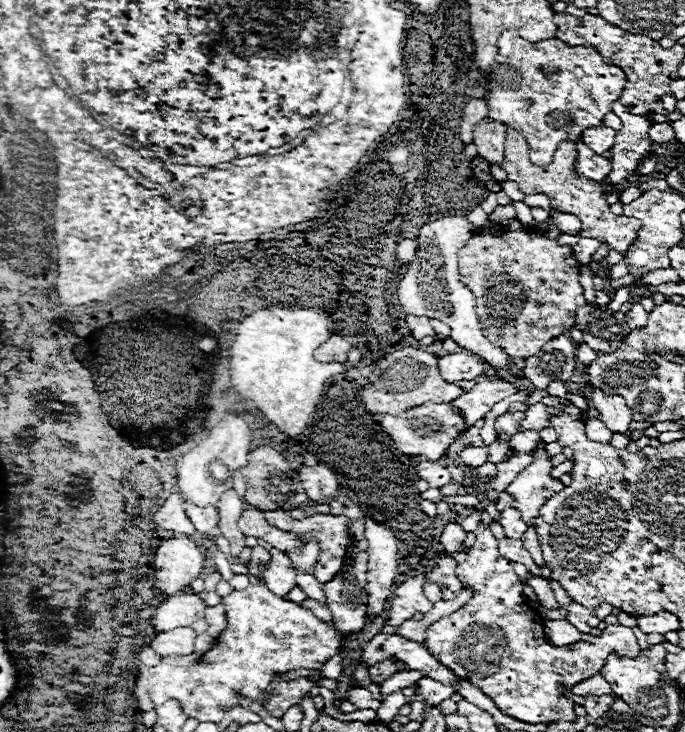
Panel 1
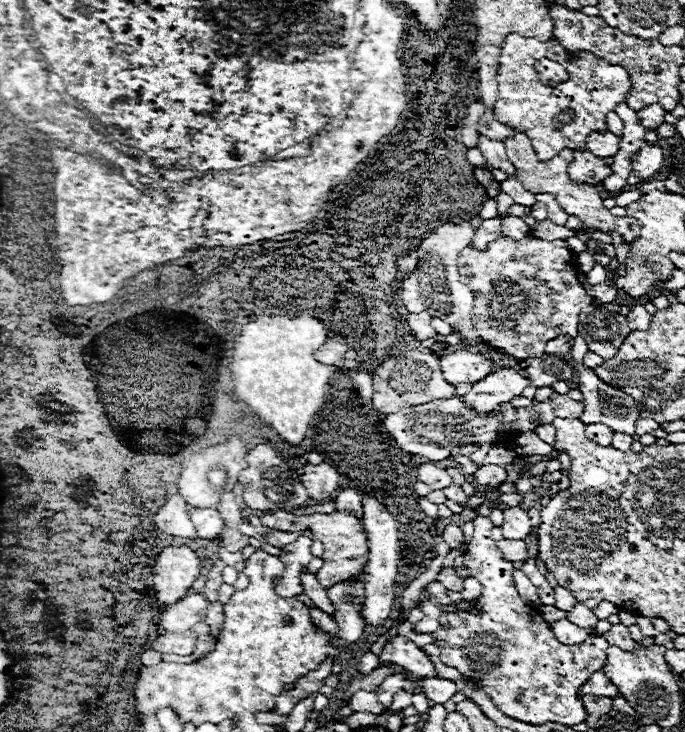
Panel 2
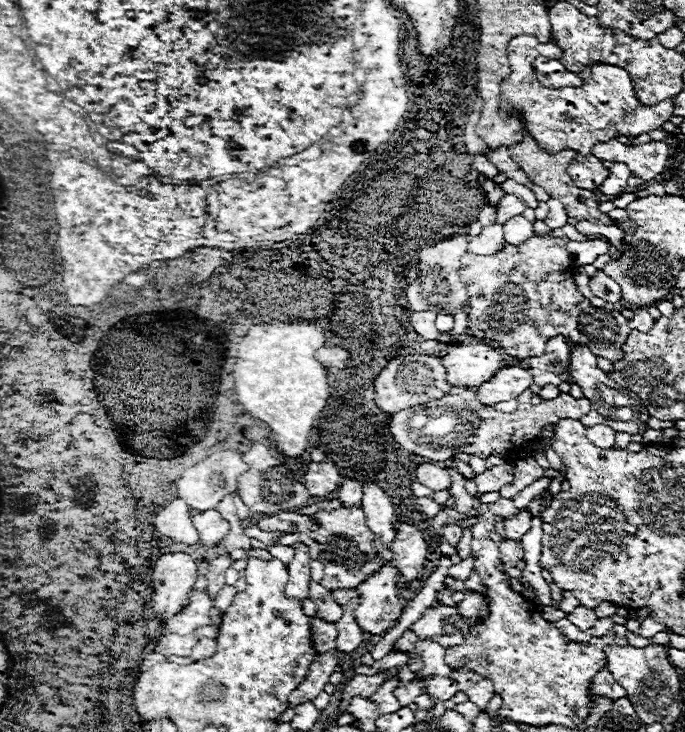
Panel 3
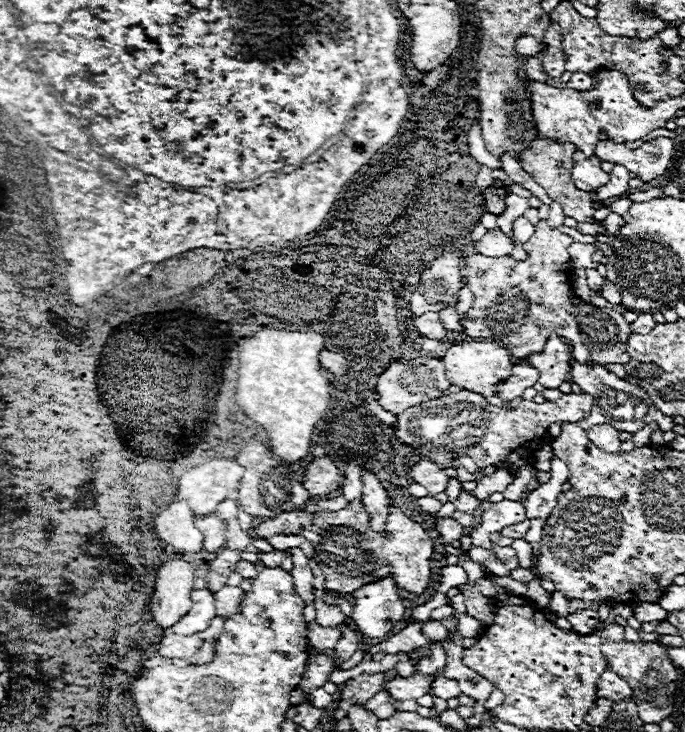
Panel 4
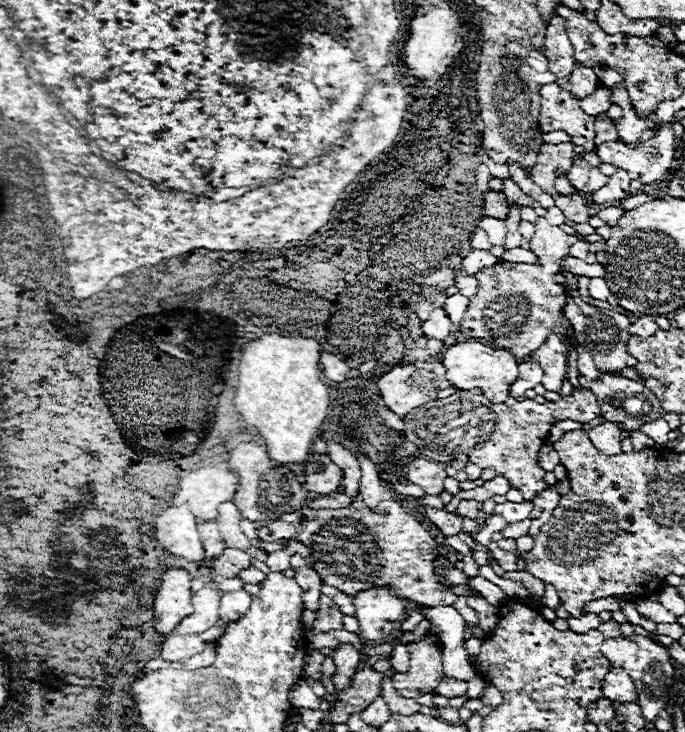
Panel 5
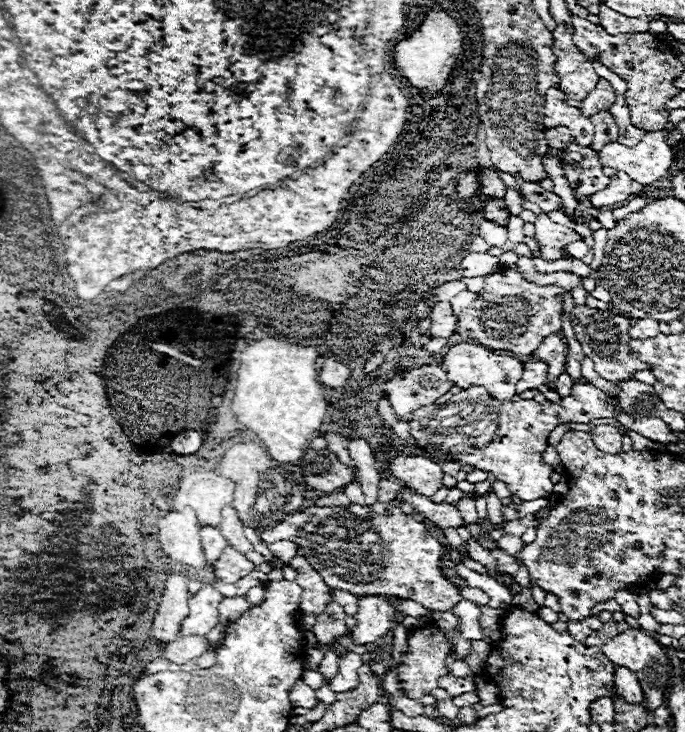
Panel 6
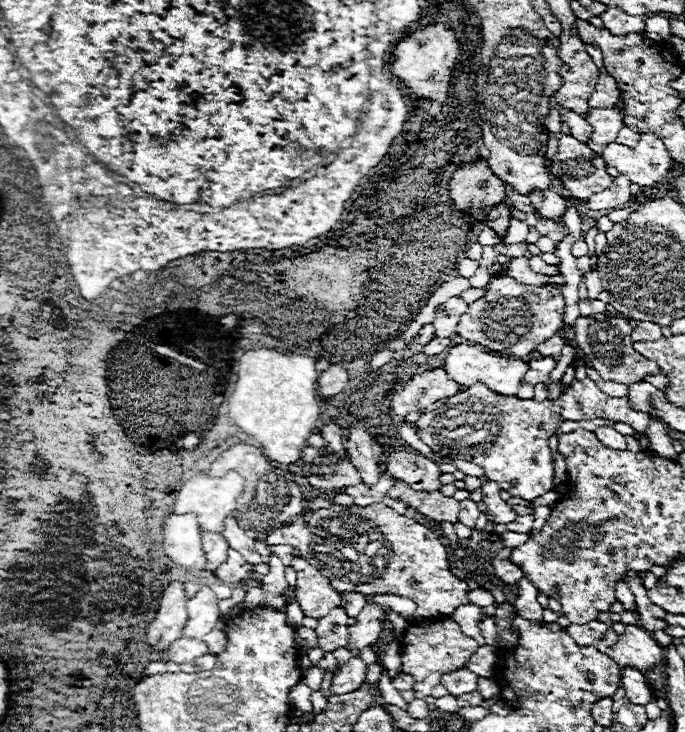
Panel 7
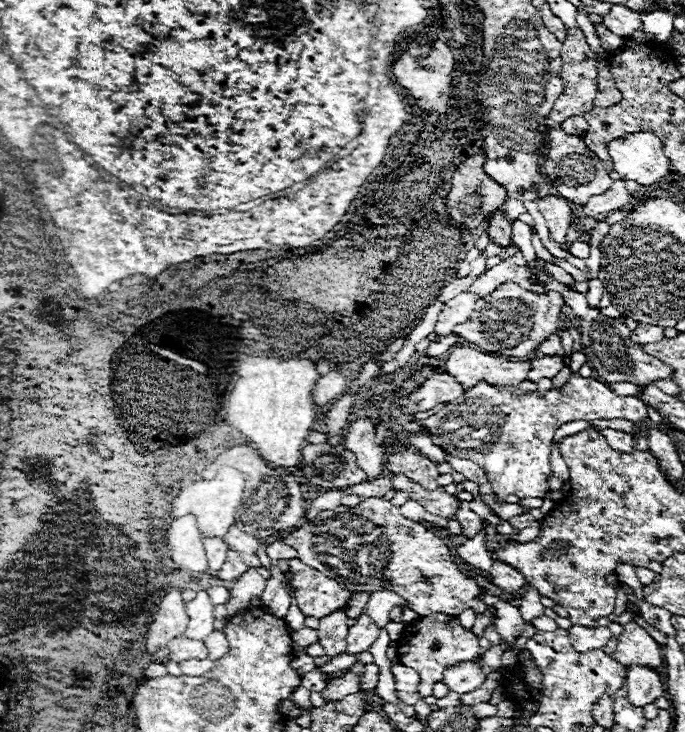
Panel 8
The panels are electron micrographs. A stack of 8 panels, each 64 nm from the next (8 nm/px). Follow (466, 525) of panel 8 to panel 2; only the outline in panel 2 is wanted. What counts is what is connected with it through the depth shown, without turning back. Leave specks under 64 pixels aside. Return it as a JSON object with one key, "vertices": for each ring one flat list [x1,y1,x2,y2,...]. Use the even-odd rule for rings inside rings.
{"vertices":[[452,484,452,486,448,486,448,488,444,490,444,494,446,494,446,498,448,498,448,500,454,500,454,502,456,502,456,504,460,504,462,508,466,508,466,500,468,500,468,496,464,494,462,486]]}

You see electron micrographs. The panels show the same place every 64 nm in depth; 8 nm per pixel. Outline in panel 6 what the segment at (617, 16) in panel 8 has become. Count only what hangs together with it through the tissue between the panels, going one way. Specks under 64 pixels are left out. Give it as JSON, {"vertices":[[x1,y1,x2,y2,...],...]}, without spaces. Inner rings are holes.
{"vertices":[[606,4,600,6,600,26,608,30,608,34,636,34,636,32,648,32,650,18,628,18]]}

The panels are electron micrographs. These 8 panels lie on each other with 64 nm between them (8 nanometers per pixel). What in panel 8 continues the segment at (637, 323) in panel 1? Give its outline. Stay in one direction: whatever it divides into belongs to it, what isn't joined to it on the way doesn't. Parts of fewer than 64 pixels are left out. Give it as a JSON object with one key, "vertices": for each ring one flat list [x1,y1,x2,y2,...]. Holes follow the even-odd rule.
{"vertices":[[638,324,636,330,632,330,632,342,644,346,648,342,660,342,660,338,664,338,664,332,660,326,650,326,650,324]]}

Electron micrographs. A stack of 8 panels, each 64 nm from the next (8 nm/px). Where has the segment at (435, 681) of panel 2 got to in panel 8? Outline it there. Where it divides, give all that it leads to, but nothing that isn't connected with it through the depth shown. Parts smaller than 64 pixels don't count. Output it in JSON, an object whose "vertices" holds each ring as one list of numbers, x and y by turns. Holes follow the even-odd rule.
{"vertices":[[476,658,450,666,448,670,444,670,444,678,442,678,442,682,458,694,466,694,472,692,474,688,480,688,484,680,486,676,482,674,482,666]]}

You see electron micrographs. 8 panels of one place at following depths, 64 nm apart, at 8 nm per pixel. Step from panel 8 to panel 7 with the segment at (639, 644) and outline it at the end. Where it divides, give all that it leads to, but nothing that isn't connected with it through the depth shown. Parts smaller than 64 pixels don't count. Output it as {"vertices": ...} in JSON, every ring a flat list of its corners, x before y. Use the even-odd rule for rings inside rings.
{"vertices":[[628,624,618,642,606,650,606,654,616,660,616,664,636,666,644,672,648,682,654,686,656,698,664,694,666,672,664,672,664,648,658,646,650,634,634,624]]}

